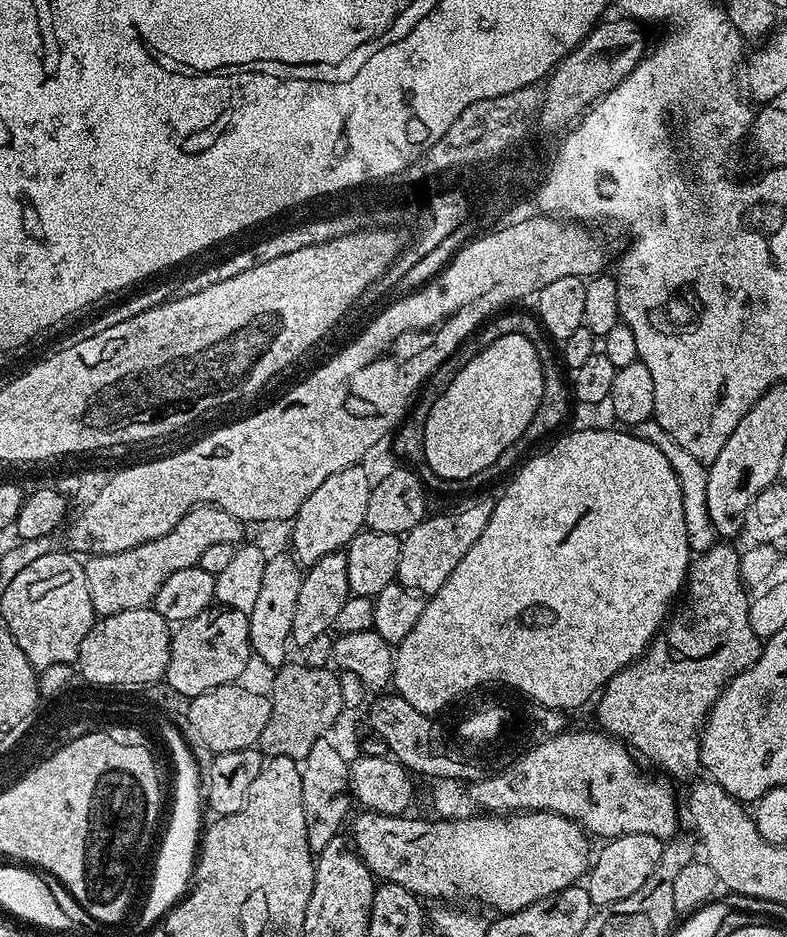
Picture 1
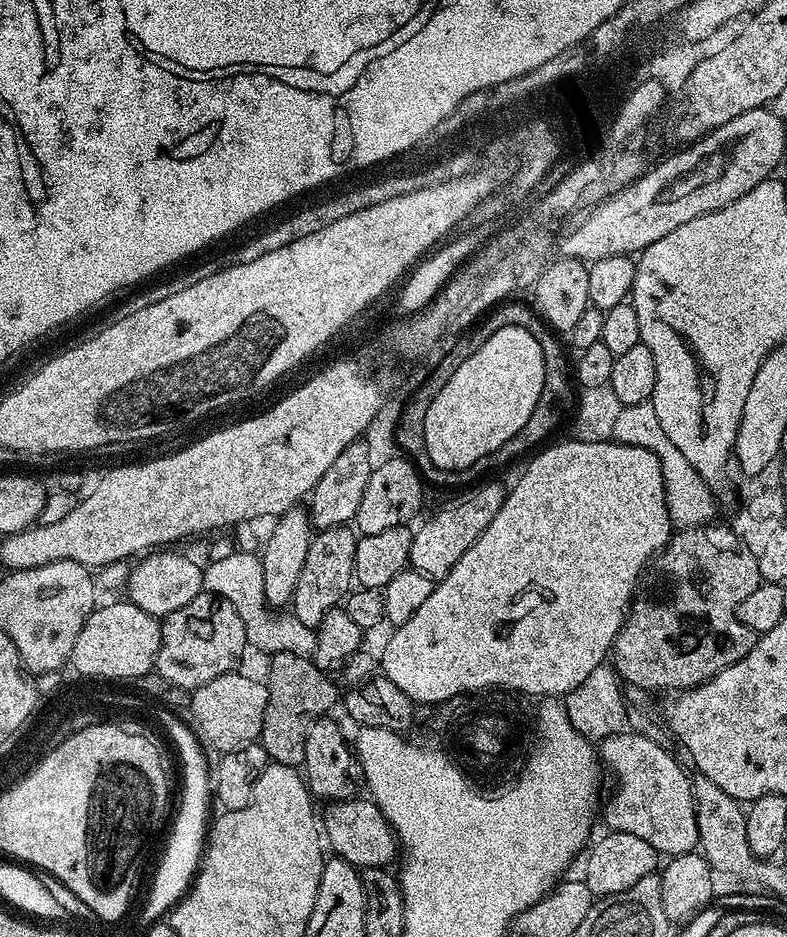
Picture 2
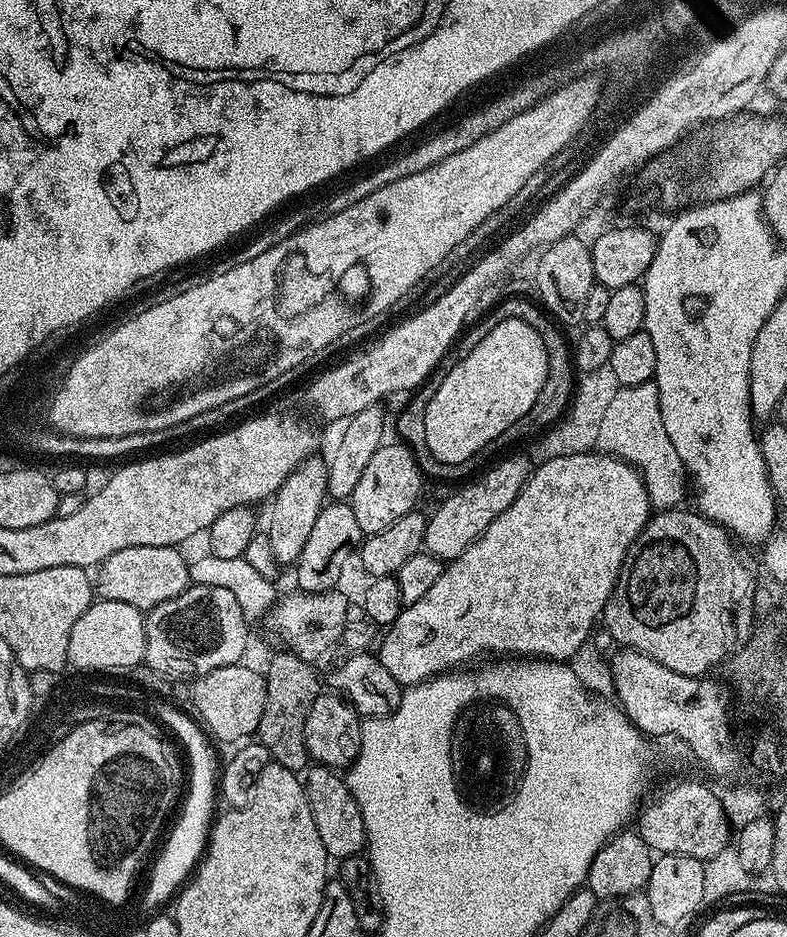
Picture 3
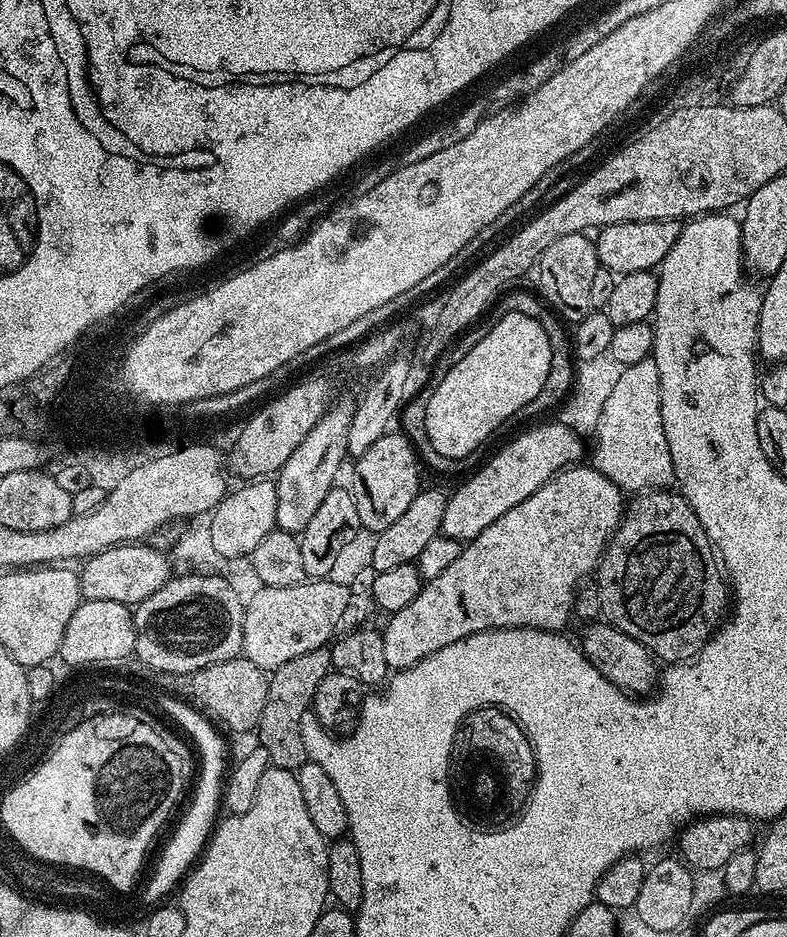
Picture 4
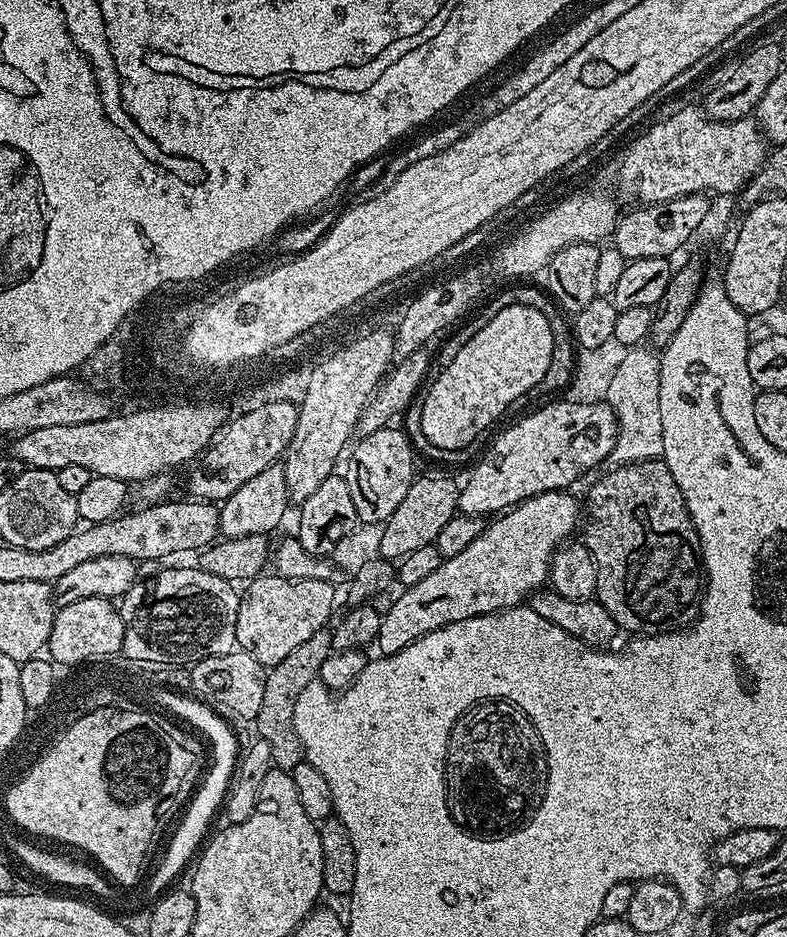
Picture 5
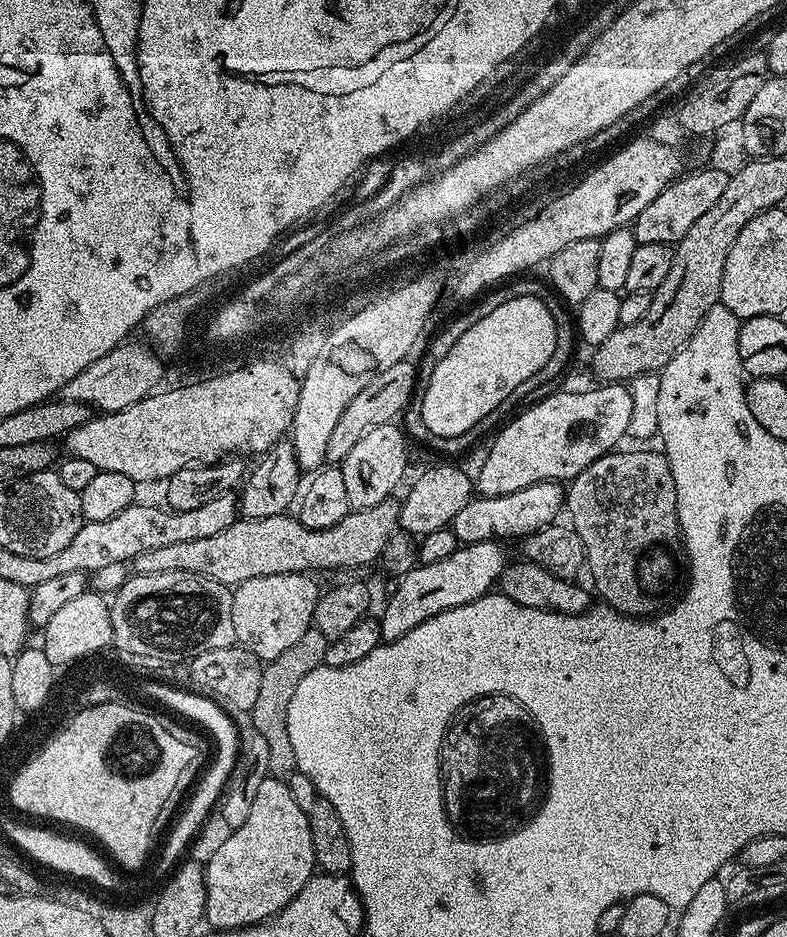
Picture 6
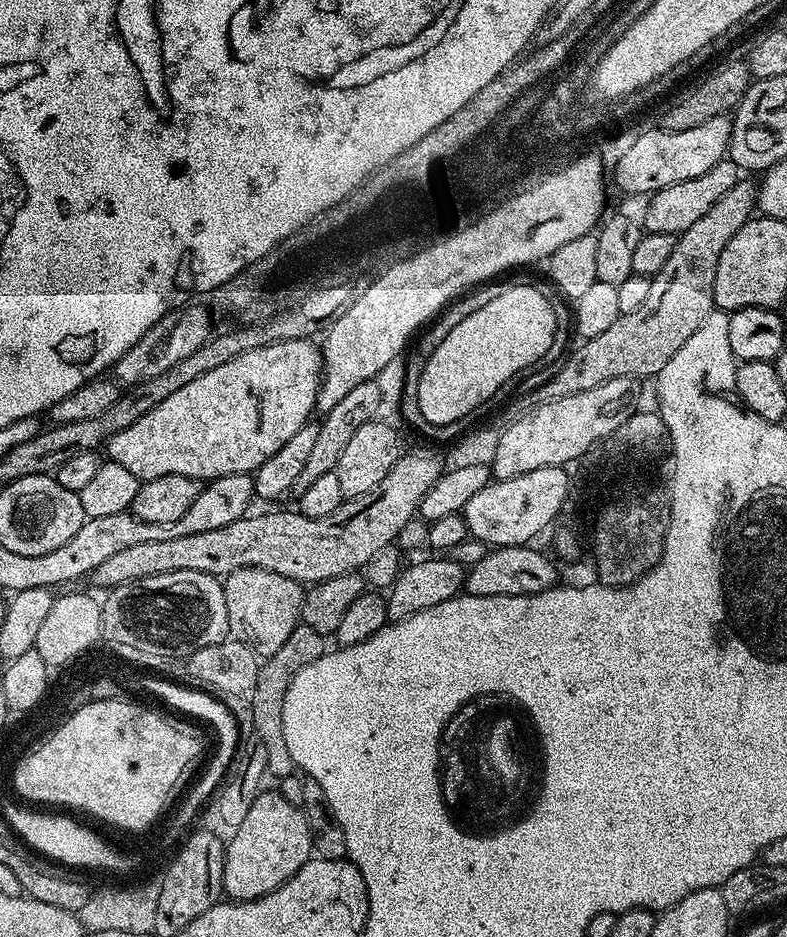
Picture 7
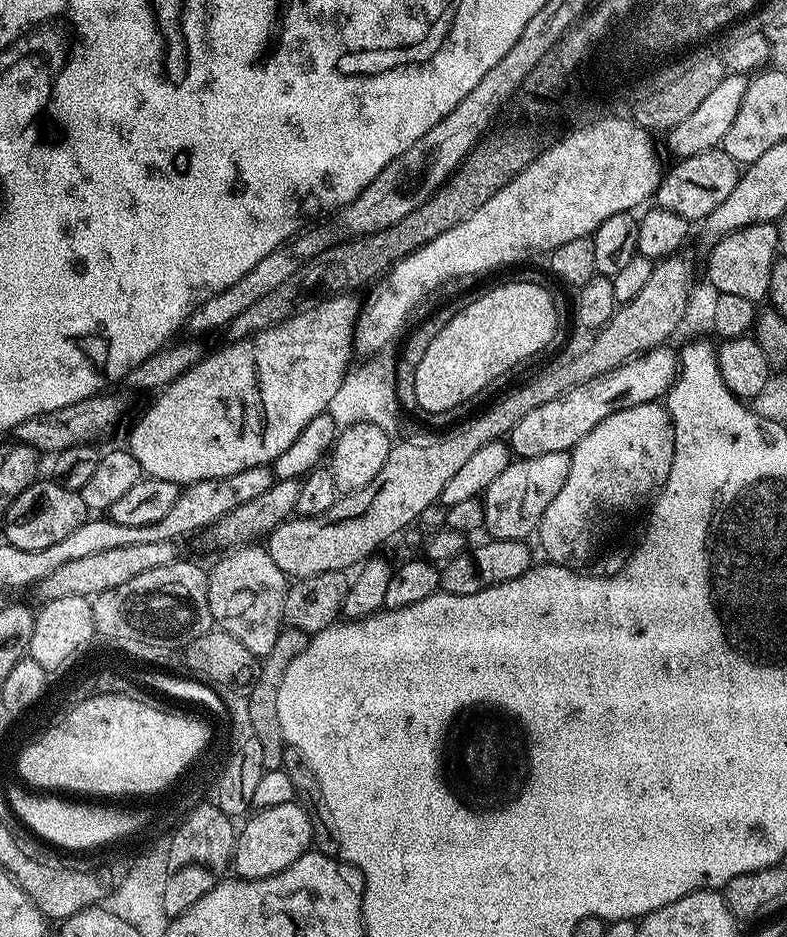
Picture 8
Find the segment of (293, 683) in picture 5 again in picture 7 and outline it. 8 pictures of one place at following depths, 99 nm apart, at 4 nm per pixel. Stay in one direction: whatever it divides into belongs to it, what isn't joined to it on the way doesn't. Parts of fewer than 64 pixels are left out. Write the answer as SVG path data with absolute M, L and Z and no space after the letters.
M301 622L292 631L290 638L286 638L286 642L282 642L282 647L261 663L258 686L254 686L254 694L250 701L250 707L252 707L250 719L254 722L254 730L258 730L258 738L262 738L262 746L266 746L266 766L269 777L290 776L293 775L296 768L296 760L290 758L288 736L282 730L282 702L286 702L286 690L290 686L294 674L298 674L298 670L302 670L302 666L306 666L324 655L326 651L324 640L326 640L325 633L314 630Z

